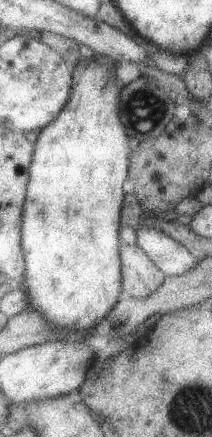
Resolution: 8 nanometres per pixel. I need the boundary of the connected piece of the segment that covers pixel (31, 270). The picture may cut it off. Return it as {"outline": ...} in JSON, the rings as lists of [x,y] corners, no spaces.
{"outline":[[[93,52],[93,60],[84,59],[81,64],[73,67],[73,90],[71,100],[67,104],[67,108],[59,114],[59,118],[49,126],[43,127],[38,131],[37,142],[35,144],[35,154],[31,167],[31,178],[28,186],[27,200],[23,208],[23,227],[21,228],[23,252],[25,255],[25,266],[27,278],[25,278],[24,289],[29,294],[29,302],[33,309],[41,312],[51,324],[55,324],[57,328],[69,328],[75,330],[73,335],[84,336],[83,332],[99,326],[111,310],[115,310],[115,306],[119,304],[123,291],[123,262],[121,259],[121,210],[123,210],[123,200],[125,200],[125,192],[123,192],[123,184],[129,179],[130,166],[129,162],[129,138],[127,128],[121,120],[121,94],[123,94],[124,86],[121,86],[117,74],[115,74],[115,66],[111,62],[112,58],[101,58]]]}

